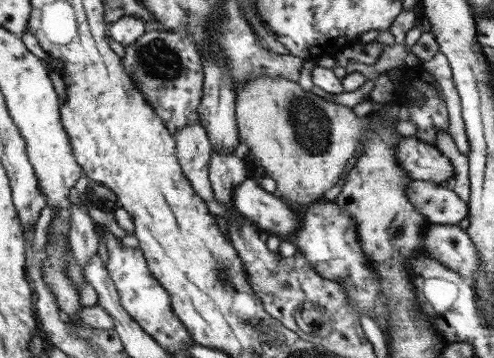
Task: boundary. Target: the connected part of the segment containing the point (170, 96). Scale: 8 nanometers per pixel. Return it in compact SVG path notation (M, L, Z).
M148 29L136 41L122 48L120 61L125 72L131 76L135 89L142 94L143 100L163 121L172 136L177 129L198 120L196 108L201 100L203 84L201 57L194 42L183 31Z

